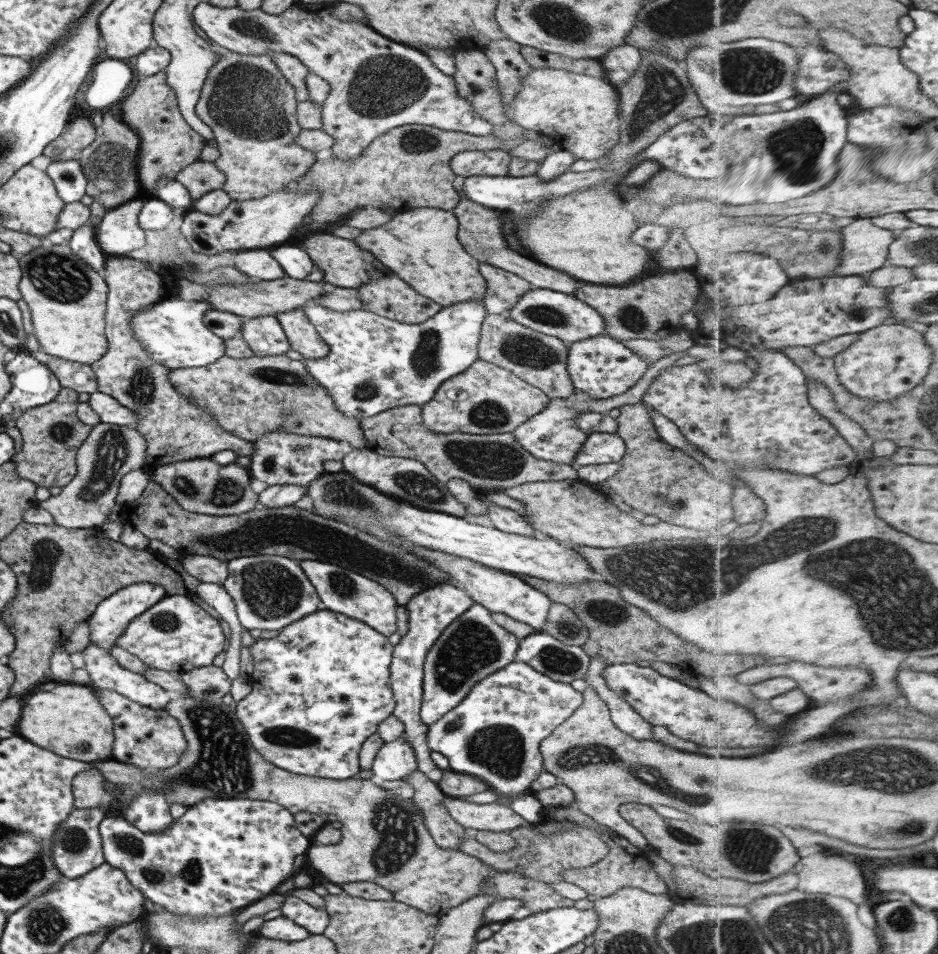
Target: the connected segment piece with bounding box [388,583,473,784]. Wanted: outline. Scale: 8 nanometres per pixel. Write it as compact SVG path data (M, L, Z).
M453 583L429 586L425 590L411 596L404 605L407 611L407 630L397 644L392 646L388 677L394 702L392 715L402 722L405 741L412 751L416 770L421 772L430 782L439 783L443 772L437 769L429 759L430 751L426 746L426 732L428 725L421 722L419 716L420 700L422 697L423 659L433 641L439 637L441 631L453 622L460 614L472 605L471 597Z

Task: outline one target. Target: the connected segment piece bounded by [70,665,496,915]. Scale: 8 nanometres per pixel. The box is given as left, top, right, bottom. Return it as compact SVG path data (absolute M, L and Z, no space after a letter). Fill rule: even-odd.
M209 665L206 667L199 667L199 668L191 669L191 670L179 673L179 680L181 680L181 682L183 682L183 684L185 684L185 688L187 688L187 694L189 694L189 696L174 699L174 700L169 700L169 702L167 702L167 704L165 704L165 708L164 708L165 712L167 712L167 714L169 714L169 716L172 716L177 721L177 724L180 726L180 731L182 732L182 734L185 738L186 746L185 746L184 752L178 757L177 763L173 764L173 767L171 767L171 768L167 768L167 769L163 769L163 770L157 769L156 772L154 772L154 774L150 774L150 776L148 776L148 778L142 778L142 780L138 780L138 782L130 782L130 784L112 784L112 782L110 782L109 780L106 780L106 777L97 768L94 768L93 764L91 764L90 770L83 770L79 774L75 774L73 776L72 782L70 783L71 794L73 795L73 807L74 807L74 809L107 809L111 815L117 815L117 817L122 817L121 811L124 810L124 807L126 805L129 805L132 802L131 800L133 800L133 798L137 798L137 796L139 796L139 789L145 788L145 790L151 790L151 792L153 792L153 790L157 790L157 792L161 792L161 794L163 794L163 797L165 798L166 804L168 806L171 804L179 804L179 805L182 805L183 807L187 808L190 805L195 805L195 804L199 803L200 802L199 800L203 800L203 798L221 798L221 800L229 800L229 798L247 798L249 800L261 800L261 801L268 801L268 802L276 803L278 806L282 806L282 808L285 808L285 810L287 810L292 816L293 816L293 814L295 814L297 812L307 812L310 814L317 814L317 815L322 814L323 816L327 816L329 814L332 814L333 816L337 817L337 821L339 821L341 823L341 827L340 827L341 842L337 842L337 844L333 843L333 846L311 846L311 844L309 844L309 850L307 850L307 852L305 852L307 866L309 866L309 870L315 870L315 872L317 872L317 874L319 874L319 876L321 876L321 878L323 878L323 881L328 881L329 883L334 884L334 885L338 885L338 886L341 886L341 885L346 884L346 883L355 883L355 882L372 883L373 885L379 886L381 889L384 889L384 890L391 892L391 896L393 896L392 899L394 901L402 902L402 904L405 904L407 906L411 906L417 910L421 910L421 912L425 912L425 914L440 915L440 914L444 913L447 909L453 908L454 906L457 906L458 904L465 902L468 898L474 897L475 895L479 895L479 892L481 892L482 889L484 888L484 879L492 878L493 874L496 874L495 873L496 870L493 869L493 867L488 867L487 865L485 865L485 863L479 861L478 858L470 857L469 854L462 853L461 850L459 850L459 849L442 849L441 847L439 847L439 845L435 845L435 842L433 842L433 840L431 840L431 835L429 834L429 832L427 832L427 830L425 830L425 824L422 821L422 817L420 816L418 809L412 804L412 802L411 802L411 804L409 804L407 802L404 802L404 801L409 801L409 800L403 800L402 798L399 798L399 796L395 796L394 794L387 794L386 790L383 790L383 788L379 788L376 786L377 780L374 780L374 779L361 780L361 779L357 778L356 776L351 777L351 778L347 778L344 780L334 780L334 779L327 779L327 778L318 778L318 777L305 777L305 776L301 776L301 775L297 775L297 774L290 774L289 772L286 772L285 770L282 770L282 769L277 769L275 766L272 766L269 762L266 762L266 760L261 759L256 754L255 749L253 749L253 746L251 745L251 742L249 741L248 736L245 732L245 729L243 728L243 726L241 726L241 722L239 722L239 720L237 720L237 716L235 716L235 708L234 708L234 710L231 710L231 708L229 708L228 705L223 705L222 703L220 703L220 699L223 698L223 695L227 694L229 692L229 685L231 682L231 680L229 680L229 678L223 673L223 671L221 670L221 667L217 667L215 665ZM167 790L171 790L171 792L173 792L173 803L170 802L169 799L167 799L167 793L165 793L165 792L167 792Z

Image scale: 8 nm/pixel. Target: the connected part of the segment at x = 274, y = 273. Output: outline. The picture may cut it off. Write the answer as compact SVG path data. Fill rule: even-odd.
M269 249L234 252L233 267L245 277L255 278L258 281L285 277L283 270L271 258Z

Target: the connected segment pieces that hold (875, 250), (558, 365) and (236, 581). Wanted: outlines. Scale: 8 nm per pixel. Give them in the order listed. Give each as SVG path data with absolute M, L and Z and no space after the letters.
M872 218L855 219L840 230L845 247L840 266L830 273L833 277L867 276L887 265L891 244L897 239L893 230L875 226Z
M496 314L483 317L476 348L477 359L509 370L523 382L541 390L549 400L571 396L573 384L565 370L567 348L563 346L563 342L559 338L534 332L512 321L511 318Z
M255 555L226 561L227 577L223 590L235 604L235 614L245 630L281 630L321 608L321 602L313 585L303 574L299 562L281 555Z

